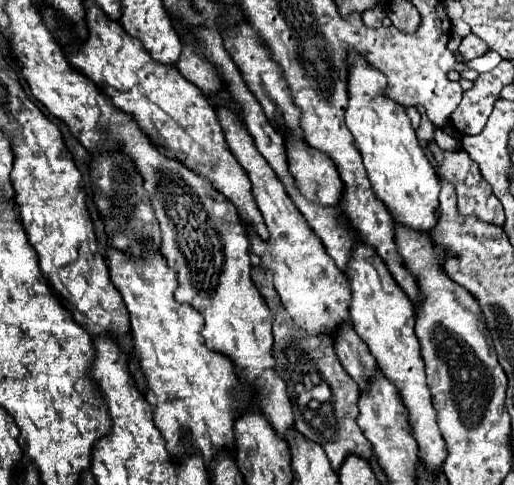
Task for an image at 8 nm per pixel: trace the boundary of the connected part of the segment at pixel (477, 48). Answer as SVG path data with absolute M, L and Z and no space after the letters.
M469 34L469 36L463 38L463 42L461 42L461 46L459 46L459 52L461 52L467 60L473 60L473 58L483 56L485 52L489 52L489 46L487 46L487 42L483 42L479 36Z

